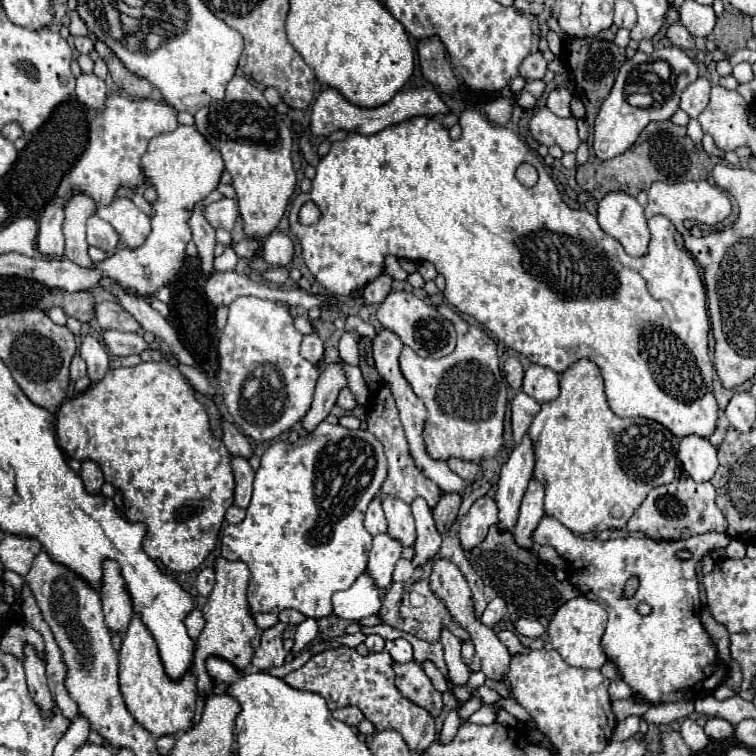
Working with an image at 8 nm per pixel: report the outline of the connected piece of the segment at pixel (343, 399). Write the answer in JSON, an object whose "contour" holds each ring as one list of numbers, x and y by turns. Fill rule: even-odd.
{"contour":[[342,388,342,390,340,390,340,396,338,396,338,406,340,406,340,408,344,408,344,410,352,410,352,408,356,408,354,394,352,394,348,388]]}

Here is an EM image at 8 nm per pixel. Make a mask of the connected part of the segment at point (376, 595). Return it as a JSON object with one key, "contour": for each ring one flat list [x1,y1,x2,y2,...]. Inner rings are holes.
{"contour":[[364,572,348,590,336,592,332,596,334,614,352,622,378,614,382,606,382,596,384,592,378,590,374,580]]}

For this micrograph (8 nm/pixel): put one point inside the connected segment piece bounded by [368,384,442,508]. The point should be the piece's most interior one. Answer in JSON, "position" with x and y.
{"position":[405,481]}

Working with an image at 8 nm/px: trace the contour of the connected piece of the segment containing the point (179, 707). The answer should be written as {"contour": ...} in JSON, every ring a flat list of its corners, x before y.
{"contour":[[140,616,132,618,120,648,120,692,134,720,144,726,154,738,166,734,174,736,192,728,196,708,196,678,192,672,184,674,184,678,178,682,172,682,166,676,156,642,148,628,142,624]]}

